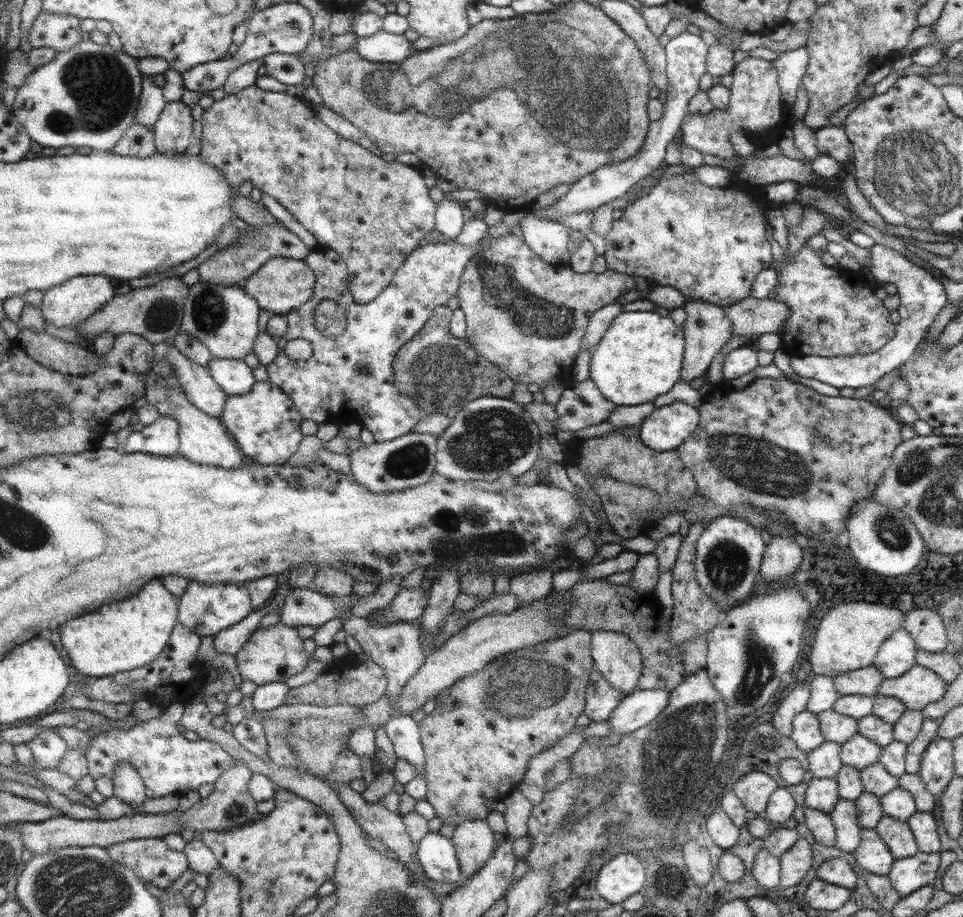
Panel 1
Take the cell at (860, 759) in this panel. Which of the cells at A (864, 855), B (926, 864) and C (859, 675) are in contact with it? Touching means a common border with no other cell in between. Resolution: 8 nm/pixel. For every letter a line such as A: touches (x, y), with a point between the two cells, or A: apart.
A: apart
B: apart
C: apart

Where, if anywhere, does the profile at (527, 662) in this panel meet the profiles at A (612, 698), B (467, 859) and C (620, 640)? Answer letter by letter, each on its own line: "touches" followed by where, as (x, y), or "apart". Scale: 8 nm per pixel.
A: touches (585, 688)
B: touches (470, 820)
C: touches (591, 650)

